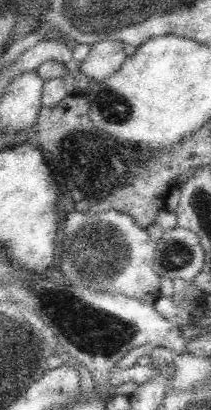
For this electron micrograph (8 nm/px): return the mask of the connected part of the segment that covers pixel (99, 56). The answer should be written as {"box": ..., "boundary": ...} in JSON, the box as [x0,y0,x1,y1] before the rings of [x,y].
{"box":[79,39,126,81],"boundary":[[[105,39],[91,46],[90,53],[79,67],[89,80],[101,81],[117,72],[126,59],[123,43]]]}

